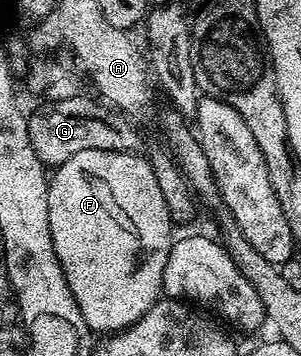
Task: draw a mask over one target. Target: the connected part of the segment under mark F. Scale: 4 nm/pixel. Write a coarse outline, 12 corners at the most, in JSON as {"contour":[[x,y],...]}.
{"contour":[[80,150],[46,189],[85,327],[163,291],[172,208],[149,159]]}

